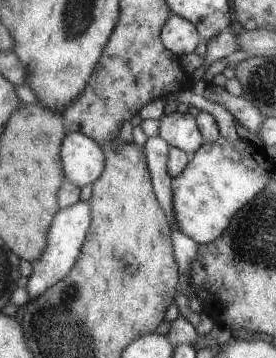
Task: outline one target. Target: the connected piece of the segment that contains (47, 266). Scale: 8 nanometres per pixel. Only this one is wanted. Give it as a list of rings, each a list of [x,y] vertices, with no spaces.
[[[89,200],[76,201],[69,207],[58,210],[48,230],[44,251],[41,252],[37,260],[31,262],[31,273],[27,276],[27,281],[24,285],[29,298],[36,298],[36,296],[43,293],[47,288],[52,287],[60,278],[64,278],[68,274],[70,268],[77,262],[77,256],[81,252],[91,222],[91,204]]]

